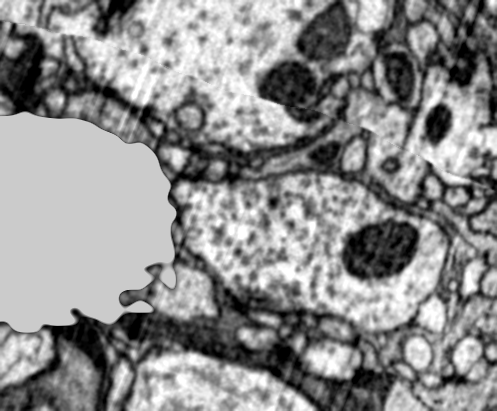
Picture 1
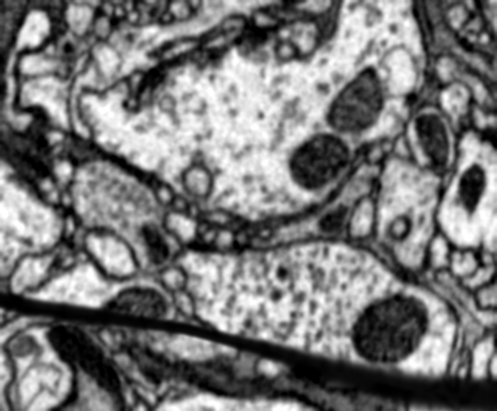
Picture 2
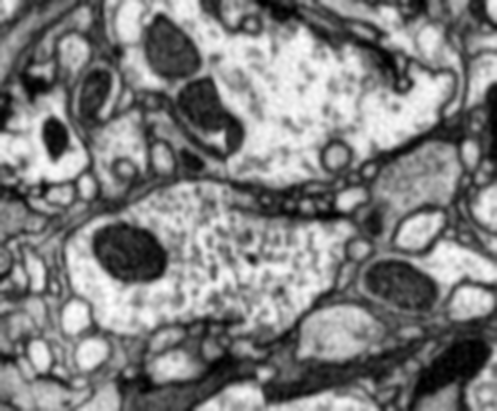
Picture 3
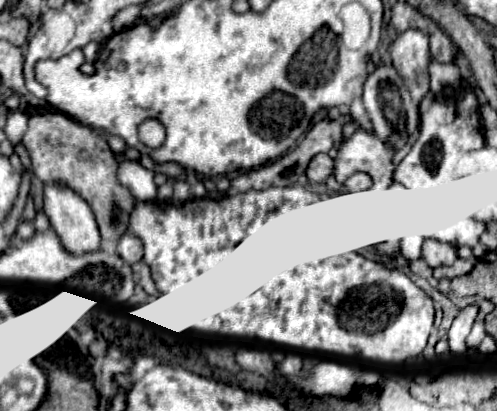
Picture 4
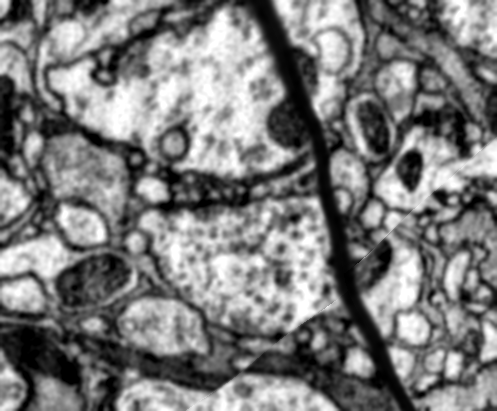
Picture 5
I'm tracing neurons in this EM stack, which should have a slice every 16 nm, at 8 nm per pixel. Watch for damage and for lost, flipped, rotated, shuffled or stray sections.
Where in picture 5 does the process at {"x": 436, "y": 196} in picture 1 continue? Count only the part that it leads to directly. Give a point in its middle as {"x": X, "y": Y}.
{"x": 372, "y": 218}

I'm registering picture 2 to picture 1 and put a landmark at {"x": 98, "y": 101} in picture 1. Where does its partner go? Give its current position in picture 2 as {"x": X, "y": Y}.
{"x": 106, "y": 167}

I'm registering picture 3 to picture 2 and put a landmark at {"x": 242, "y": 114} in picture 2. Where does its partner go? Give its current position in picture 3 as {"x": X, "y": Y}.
{"x": 293, "y": 89}

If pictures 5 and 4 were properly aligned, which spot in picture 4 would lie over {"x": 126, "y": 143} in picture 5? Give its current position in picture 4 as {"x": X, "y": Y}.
{"x": 105, "y": 127}

